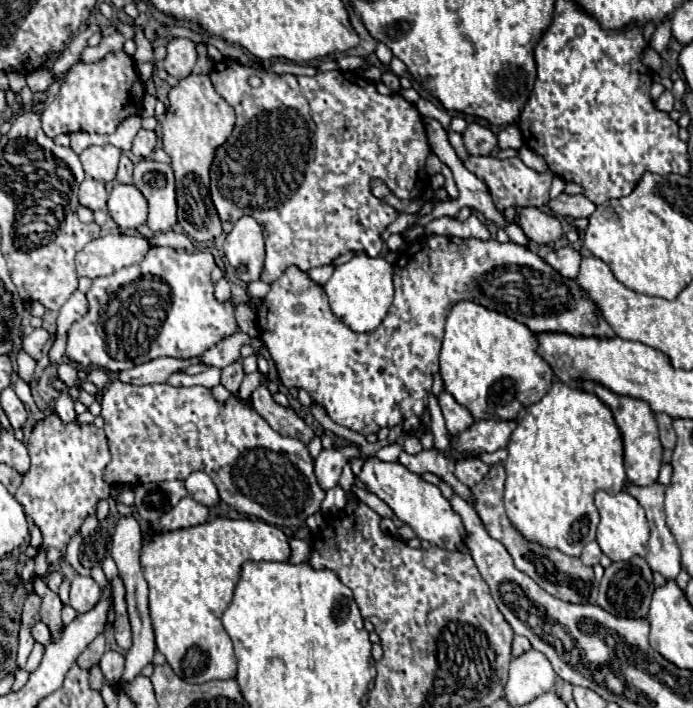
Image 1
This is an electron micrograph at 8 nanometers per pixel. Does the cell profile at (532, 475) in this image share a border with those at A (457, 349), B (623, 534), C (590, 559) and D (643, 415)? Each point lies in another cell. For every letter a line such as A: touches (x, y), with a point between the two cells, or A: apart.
A: touches (538, 400)
B: touches (597, 507)
C: touches (584, 546)
D: touches (615, 422)

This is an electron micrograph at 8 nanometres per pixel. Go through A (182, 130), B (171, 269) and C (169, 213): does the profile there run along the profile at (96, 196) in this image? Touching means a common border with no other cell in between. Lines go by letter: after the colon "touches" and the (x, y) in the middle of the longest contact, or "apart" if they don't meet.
A: apart
B: apart
C: apart

